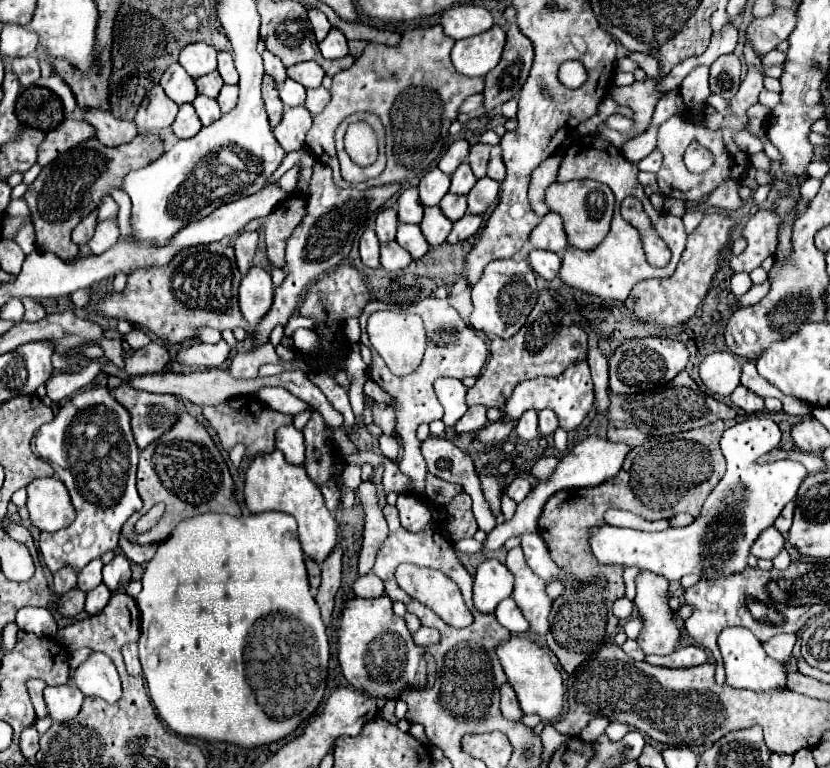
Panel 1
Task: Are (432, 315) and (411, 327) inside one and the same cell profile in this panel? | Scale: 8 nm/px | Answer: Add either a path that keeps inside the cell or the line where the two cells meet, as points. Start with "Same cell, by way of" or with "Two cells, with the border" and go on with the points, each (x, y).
Two cells, with the border (372, 348), (378, 353), (378, 356), (383, 358), (388, 370), (396, 376), (407, 376), (416, 371), (425, 356), (427, 330), (422, 318), (415, 314)

